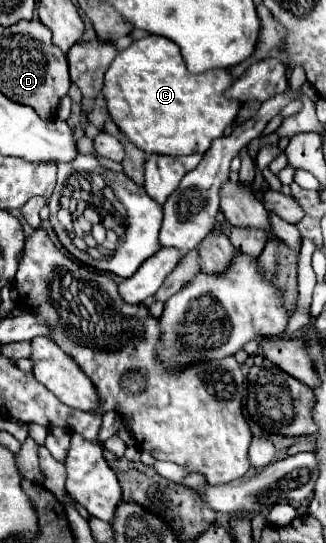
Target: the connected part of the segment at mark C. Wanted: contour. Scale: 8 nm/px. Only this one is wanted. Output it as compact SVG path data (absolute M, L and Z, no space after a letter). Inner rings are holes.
M165 36L135 40L117 54L103 78L101 94L105 108L117 128L145 154L183 156L207 152L215 138L235 120L241 104L227 100L223 92L231 86L229 70L189 74L175 42Z

